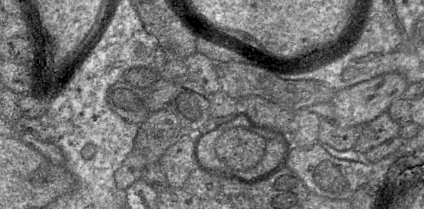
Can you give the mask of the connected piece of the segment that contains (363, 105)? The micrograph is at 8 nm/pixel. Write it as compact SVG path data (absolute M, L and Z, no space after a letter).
M385 73L370 80L337 90L331 100L333 121L340 127L365 125L383 112L387 112L392 102L402 97L408 84L404 75L400 73Z

